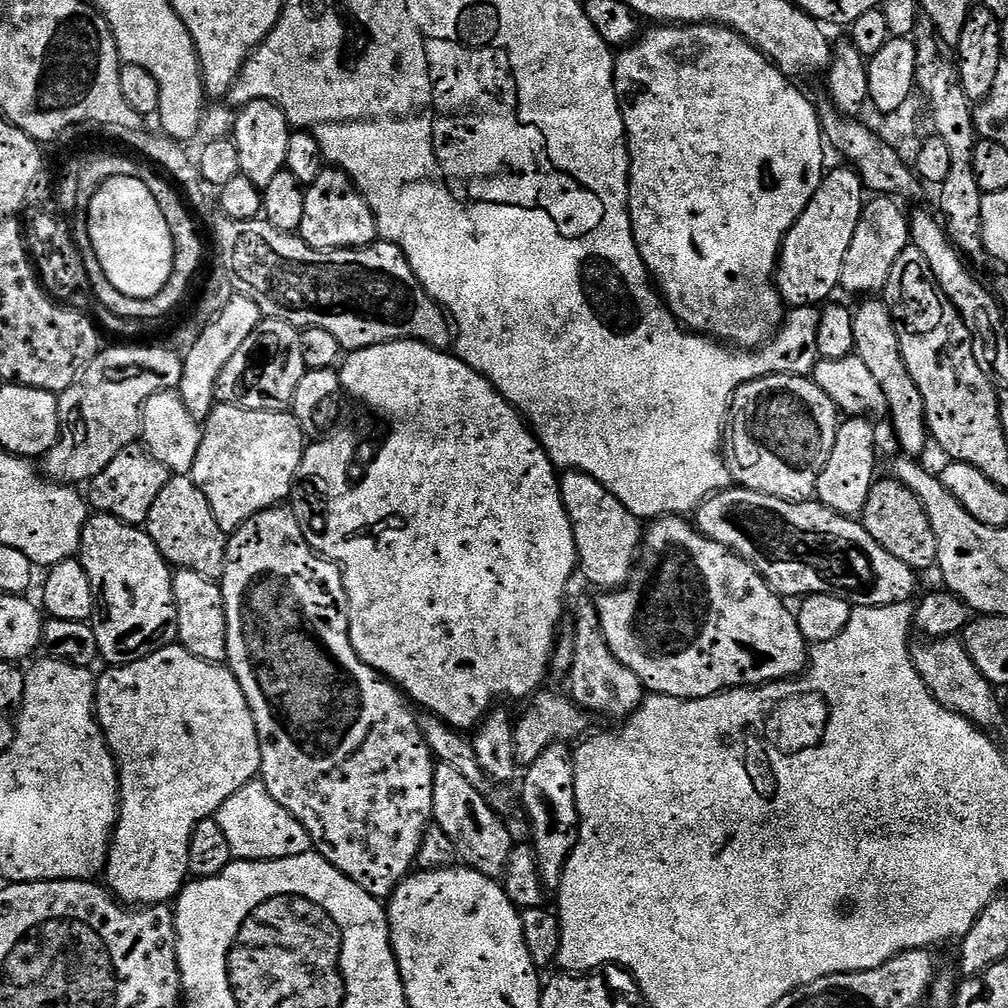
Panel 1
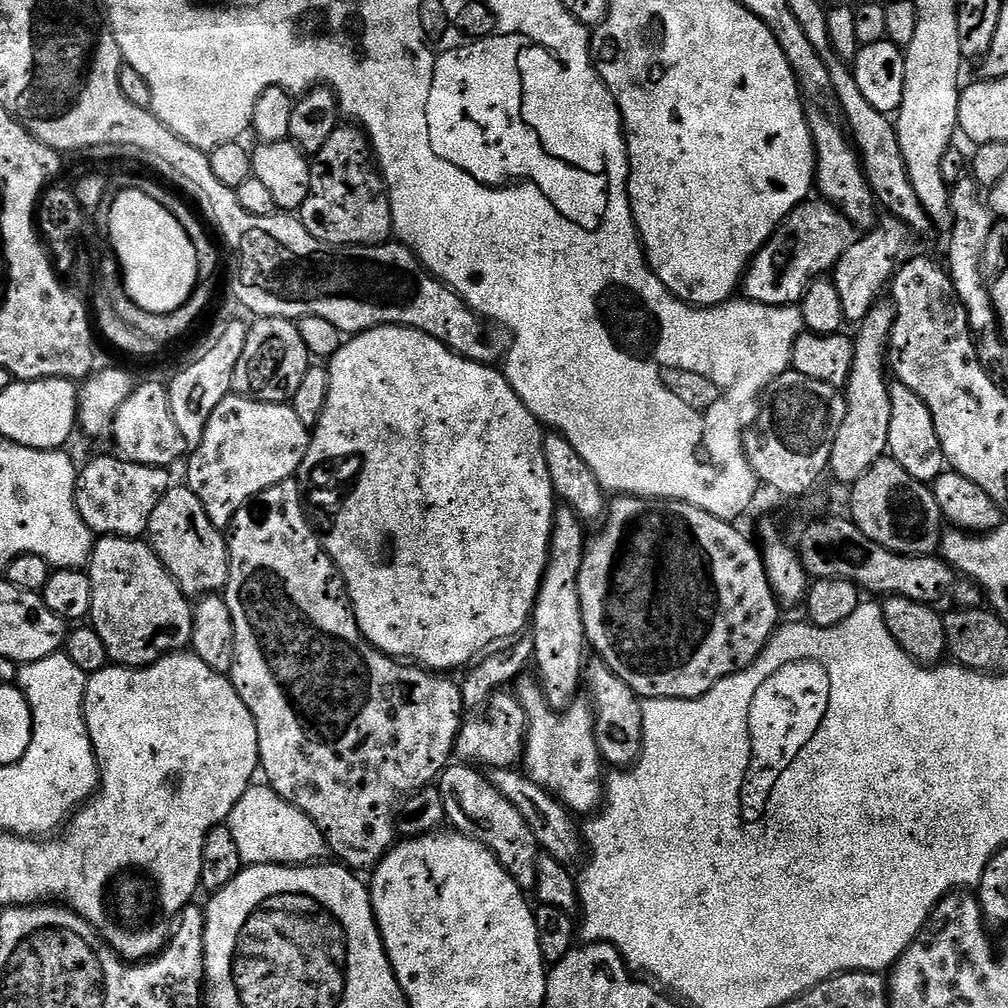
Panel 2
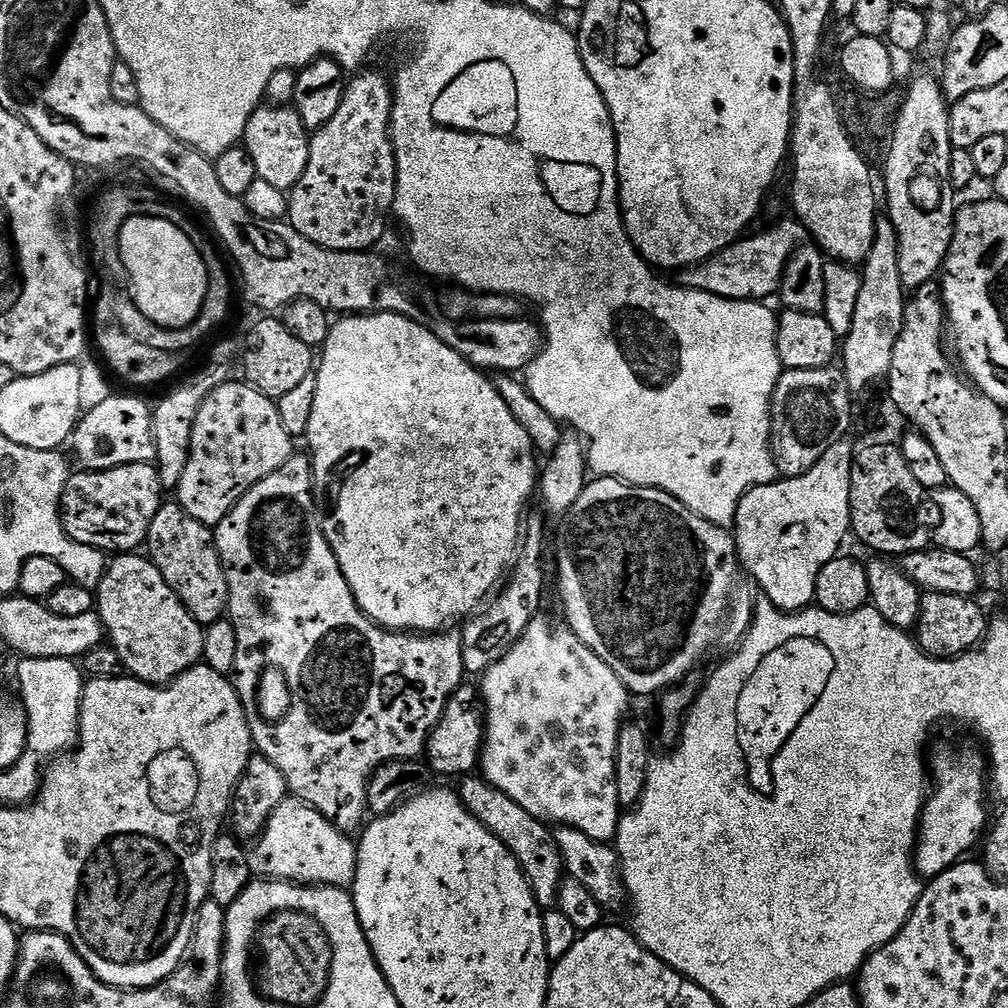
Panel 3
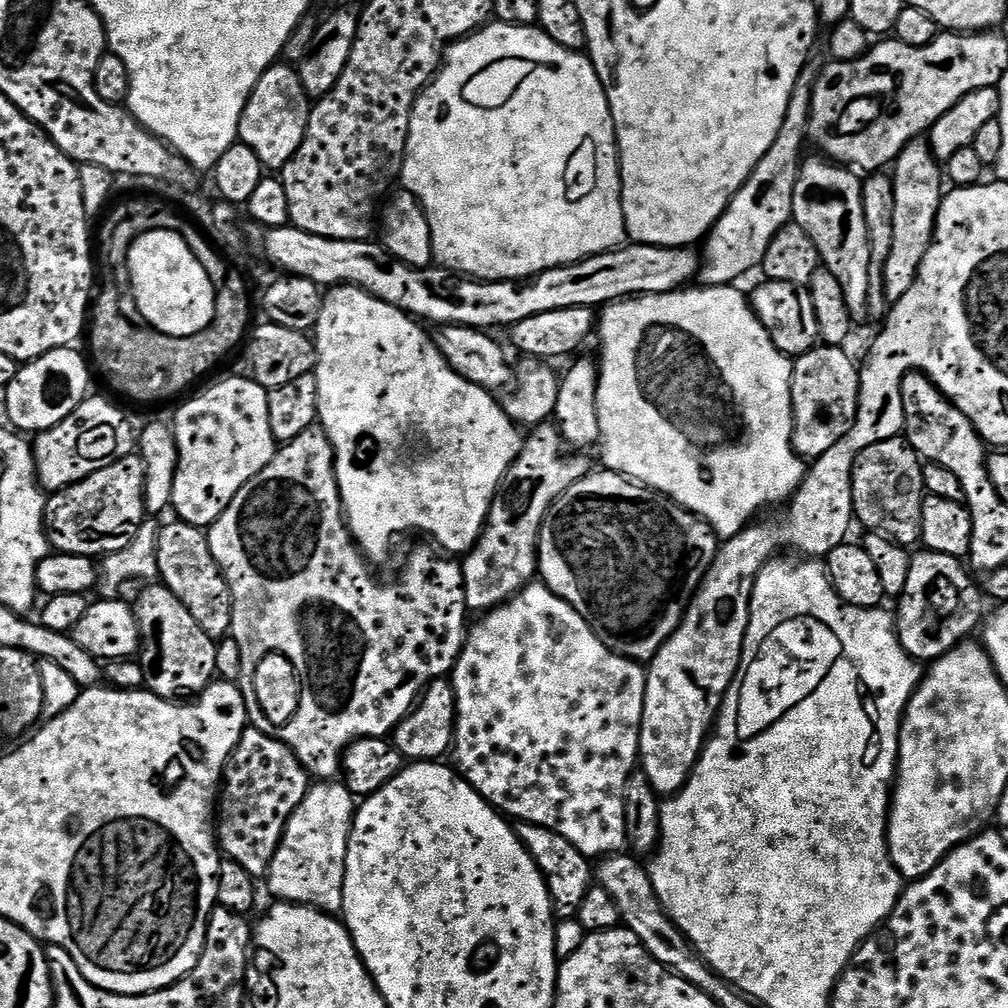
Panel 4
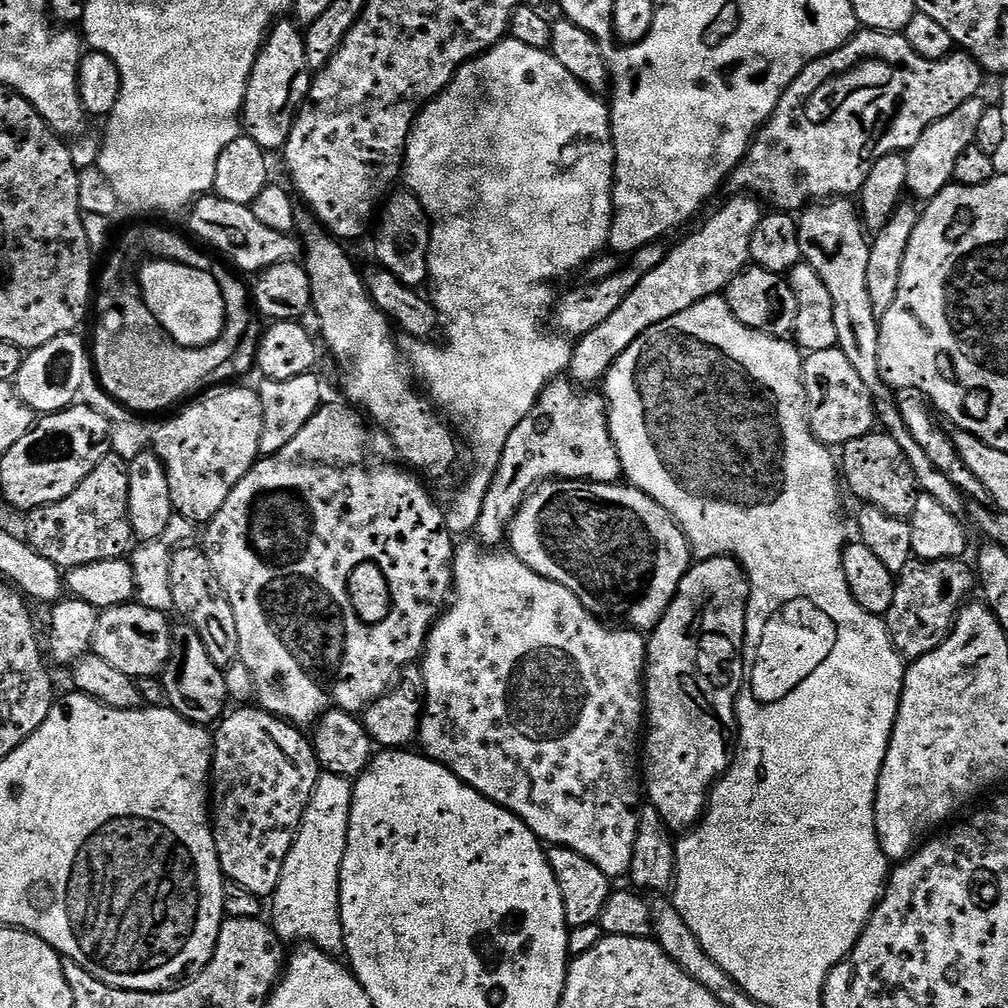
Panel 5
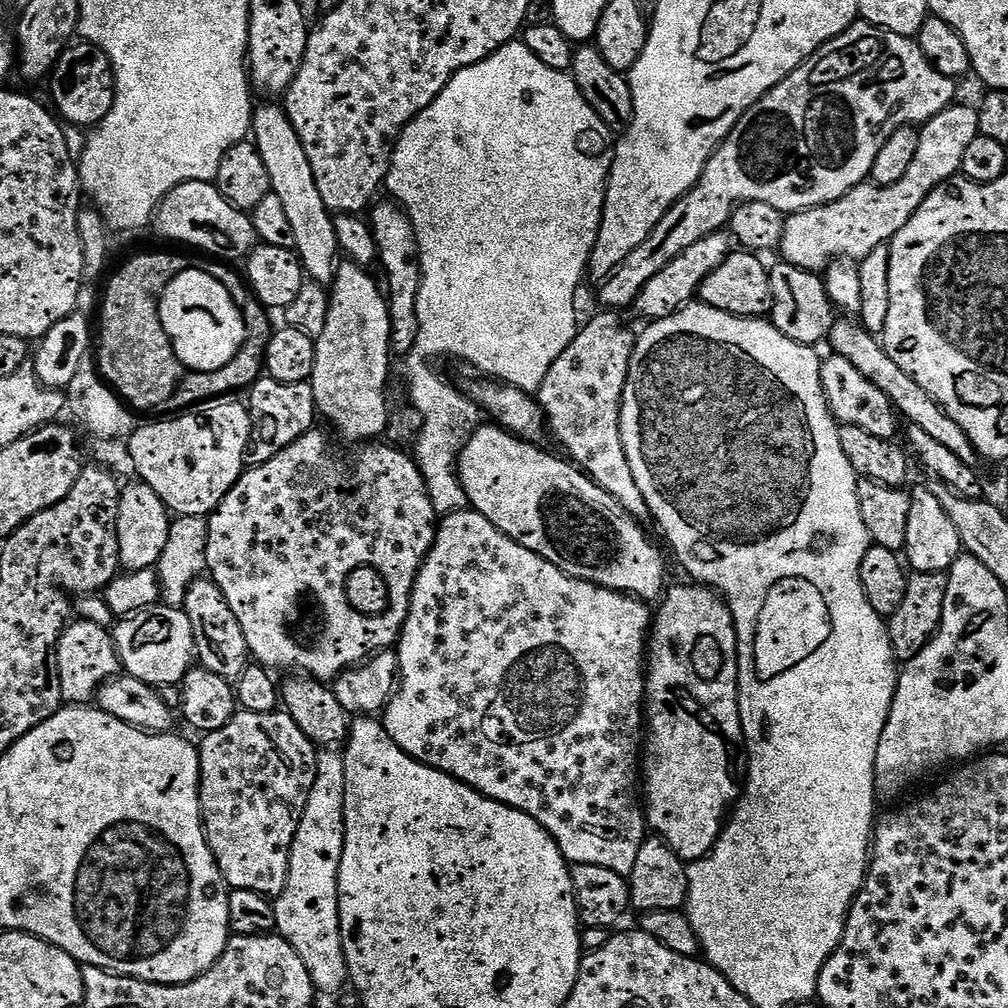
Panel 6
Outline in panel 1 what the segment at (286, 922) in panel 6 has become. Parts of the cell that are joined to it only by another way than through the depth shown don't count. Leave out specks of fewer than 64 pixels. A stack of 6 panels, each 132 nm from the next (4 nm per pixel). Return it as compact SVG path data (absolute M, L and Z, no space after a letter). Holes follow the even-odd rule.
M263 779L251 780L242 786L242 790L230 794L214 818L222 826L233 857L237 860L281 860L313 851L312 839L302 822L298 822L286 806L278 806L278 802L274 802Z

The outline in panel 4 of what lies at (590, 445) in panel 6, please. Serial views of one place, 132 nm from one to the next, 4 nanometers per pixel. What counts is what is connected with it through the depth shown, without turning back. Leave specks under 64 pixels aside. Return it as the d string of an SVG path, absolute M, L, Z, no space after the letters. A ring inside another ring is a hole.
M545 422L533 427L529 432L532 433L529 436L527 433L526 439L521 443L518 458L505 474L504 481L500 484L499 493L490 506L488 523L484 525L483 534L480 535L471 552L467 553L462 560L466 602L468 603L468 611L472 614L491 612L493 608L500 607L501 604L512 599L513 596L516 596L537 579L540 566L538 542L540 541L542 522L554 501L566 490L570 490L570 486L574 486L574 482L587 476L590 471L588 460L584 457L587 455L568 454L572 456L564 456L566 448L561 441L560 430L555 423Z

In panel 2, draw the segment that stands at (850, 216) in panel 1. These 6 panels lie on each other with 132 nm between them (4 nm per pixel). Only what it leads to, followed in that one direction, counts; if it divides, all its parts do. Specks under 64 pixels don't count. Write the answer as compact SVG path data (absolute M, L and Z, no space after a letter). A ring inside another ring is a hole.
M812 198L786 217L774 235L758 250L742 281L742 292L755 304L799 305L806 290L816 280L827 277L857 239L858 232L835 204Z

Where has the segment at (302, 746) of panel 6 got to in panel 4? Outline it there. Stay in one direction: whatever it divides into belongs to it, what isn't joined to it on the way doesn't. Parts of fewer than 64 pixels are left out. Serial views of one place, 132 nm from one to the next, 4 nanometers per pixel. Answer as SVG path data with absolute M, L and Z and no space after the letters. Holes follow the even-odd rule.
M251 726L245 728L224 768L224 779L218 793L218 819L215 821L214 831L221 853L227 859L238 862L238 866L245 868L250 875L267 877L268 867L270 862L274 862L274 854L278 854L278 846L282 842L286 826L294 810L302 806L302 798L306 798L309 787L308 771L302 766L294 750L280 741L279 735L271 736Z

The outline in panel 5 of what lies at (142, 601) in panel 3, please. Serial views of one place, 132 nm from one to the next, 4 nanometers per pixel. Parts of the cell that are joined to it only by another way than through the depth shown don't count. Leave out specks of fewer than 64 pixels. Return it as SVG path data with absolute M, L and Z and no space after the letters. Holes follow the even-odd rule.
M181 623L172 629L172 653L164 664L162 683L167 707L191 724L215 725L229 707L224 673L206 654L206 646L191 624Z

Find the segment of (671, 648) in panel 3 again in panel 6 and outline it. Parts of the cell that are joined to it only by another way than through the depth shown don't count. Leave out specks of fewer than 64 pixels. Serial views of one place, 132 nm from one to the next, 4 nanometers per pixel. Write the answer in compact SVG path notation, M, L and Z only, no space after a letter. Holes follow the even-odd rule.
M481 423L460 449L458 457L460 484L464 487L469 505L475 512L494 522L504 536L526 546L526 550L534 550L534 554L546 558L546 562L554 562L554 566L568 576L611 592L635 596L645 602L655 601L666 588L664 560L659 550L648 541L644 533L647 532L645 525L639 524L613 496L606 494L606 490L599 488L575 464L564 458L559 460L543 452L542 448L521 440L495 423Z

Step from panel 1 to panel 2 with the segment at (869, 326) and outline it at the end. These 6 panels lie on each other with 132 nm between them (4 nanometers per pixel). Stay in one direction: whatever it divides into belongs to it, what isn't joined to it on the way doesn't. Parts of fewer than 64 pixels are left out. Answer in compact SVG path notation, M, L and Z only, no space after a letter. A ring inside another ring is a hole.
M899 382L889 383L890 390L890 438L887 455L910 474L910 478L918 478L918 482L931 486L946 471L946 461L942 442L938 442L938 434L934 430L934 418L930 418L930 410L910 386Z

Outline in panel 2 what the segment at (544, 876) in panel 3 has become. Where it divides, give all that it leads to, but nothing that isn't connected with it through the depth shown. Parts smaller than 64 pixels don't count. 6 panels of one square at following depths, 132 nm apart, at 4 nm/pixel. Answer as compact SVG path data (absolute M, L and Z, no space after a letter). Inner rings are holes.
M452 762L440 773L438 787L447 823L455 831L489 848L524 893L535 893L538 858L542 855L540 843L534 838L534 830L530 830L526 818L510 806L508 799L497 791L487 775L463 762Z

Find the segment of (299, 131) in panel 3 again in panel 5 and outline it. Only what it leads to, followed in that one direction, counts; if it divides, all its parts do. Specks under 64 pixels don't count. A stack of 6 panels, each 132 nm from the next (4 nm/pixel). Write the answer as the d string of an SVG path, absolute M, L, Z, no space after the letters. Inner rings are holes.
M277 19L263 37L260 53L252 61L252 73L244 85L244 107L242 109L243 135L254 138L265 153L283 149L290 138L290 130L296 115L308 96L312 85L313 73L306 62L306 46L301 25L291 19ZM289 20L289 21L288 21Z

